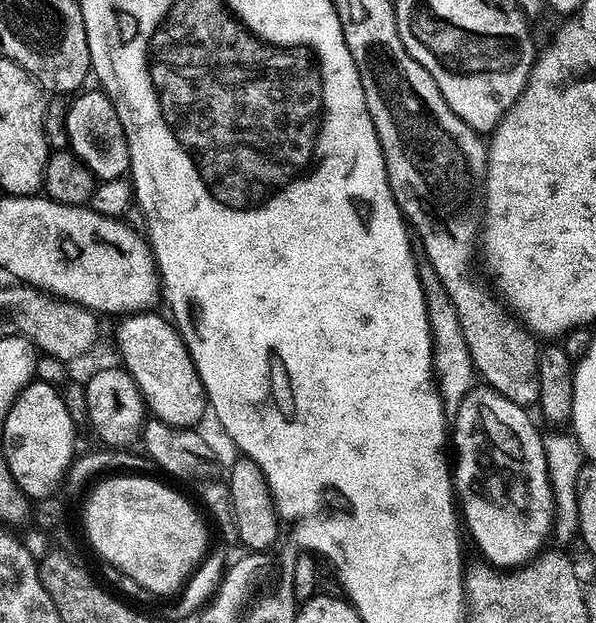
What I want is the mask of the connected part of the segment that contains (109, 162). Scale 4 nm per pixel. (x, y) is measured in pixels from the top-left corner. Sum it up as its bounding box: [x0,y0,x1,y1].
[66,90,130,182]

